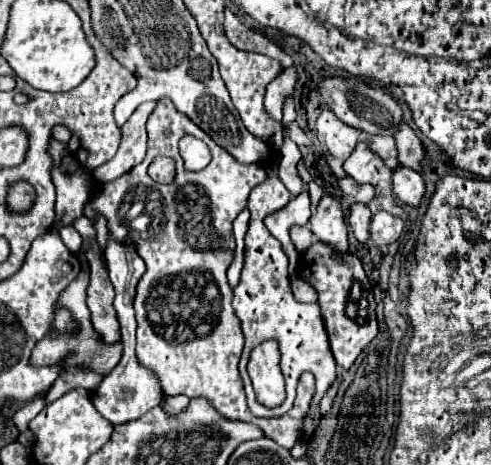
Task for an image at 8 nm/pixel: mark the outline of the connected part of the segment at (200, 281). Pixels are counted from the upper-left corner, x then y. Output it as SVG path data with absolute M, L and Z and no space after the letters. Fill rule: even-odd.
M166 97L158 99L146 129L148 153L144 161L120 179L104 183L100 193L84 207L84 215L90 219L94 219L94 213L104 215L108 219L108 229L120 243L130 235L136 251L146 261L146 273L138 281L134 299L138 319L136 355L140 363L146 363L146 367L160 377L164 395L182 393L188 397L208 397L224 417L254 423L266 437L292 449L300 437L300 423L308 413L308 403L314 395L312 373L306 371L300 375L294 407L286 415L262 419L248 411L238 371L244 337L232 309L232 289L226 281L226 269L236 247L232 239L232 221L246 207L250 191L266 181L268 173L262 165L236 163L222 147L208 141L208 135L194 127L194 123ZM184 135L194 135L210 147L212 161L202 171L184 169L184 161L178 153L178 141ZM156 155L166 155L176 161L174 183L160 185L148 177L146 169ZM146 203L150 203L150 217L158 217L160 229L160 233L154 233L150 239L142 239L126 225L128 219L146 211Z

